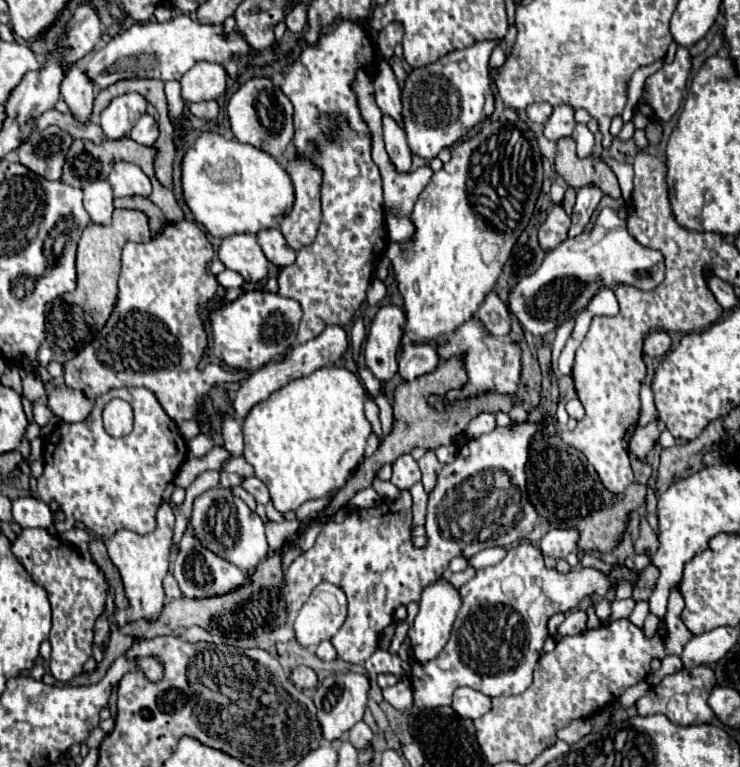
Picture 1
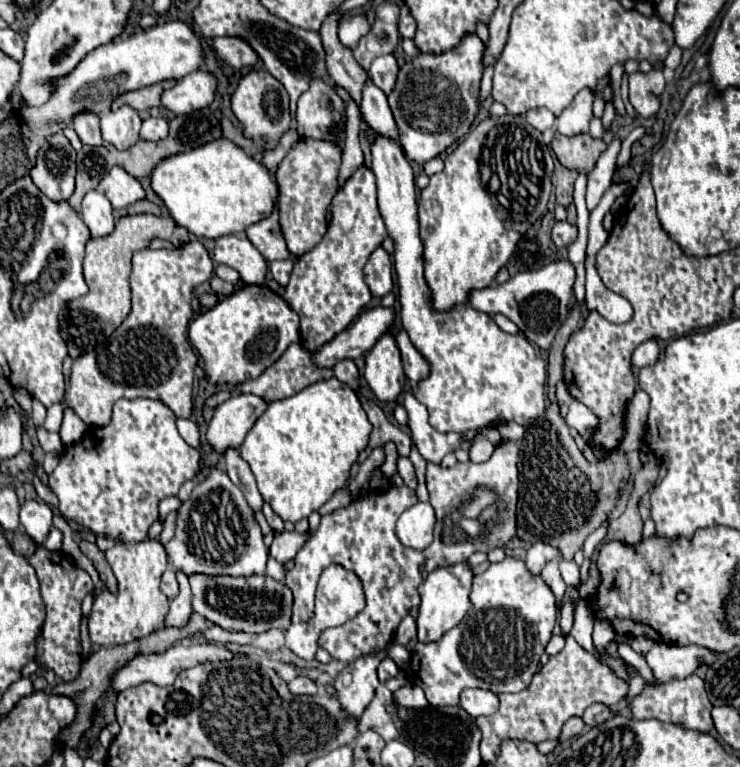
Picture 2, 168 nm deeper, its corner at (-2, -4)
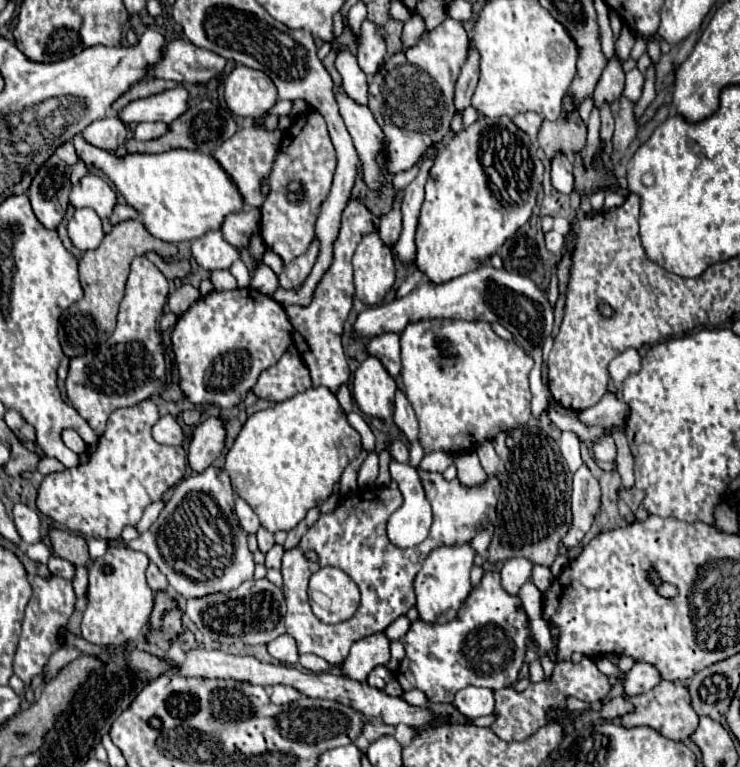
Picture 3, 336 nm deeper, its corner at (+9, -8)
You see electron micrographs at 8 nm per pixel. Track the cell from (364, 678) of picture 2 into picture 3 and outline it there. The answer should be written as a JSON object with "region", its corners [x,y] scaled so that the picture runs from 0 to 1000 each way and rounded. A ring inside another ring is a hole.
{"region":[[[508,824],[476,840],[462,874],[473,884],[484,889],[495,889],[495,881],[500,879],[500,874],[508,868],[524,866],[524,860],[527,860],[527,834],[522,824]]]}

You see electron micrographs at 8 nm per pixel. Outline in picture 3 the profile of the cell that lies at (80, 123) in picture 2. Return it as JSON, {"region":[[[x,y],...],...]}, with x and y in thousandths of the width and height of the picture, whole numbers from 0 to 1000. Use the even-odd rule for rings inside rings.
{"region":[[[111,177],[100,180],[103,198],[108,209],[119,216],[135,219],[154,240],[154,245],[170,258],[186,279],[197,300],[222,316],[265,313],[270,305],[295,300],[303,284],[327,271],[327,258],[319,240],[308,232],[300,216],[286,201],[270,201],[259,196],[227,196],[219,201],[168,201],[157,203],[151,198],[135,196]]]}

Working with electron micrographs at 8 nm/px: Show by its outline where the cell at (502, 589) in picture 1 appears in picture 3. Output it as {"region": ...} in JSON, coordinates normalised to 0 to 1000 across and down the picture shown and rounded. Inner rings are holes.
{"region":[[[654,748],[649,764],[635,772],[635,777],[622,790],[614,808],[603,814],[578,814],[573,808],[559,808],[554,821],[546,827],[543,840],[547,845],[546,860],[535,876],[535,884],[546,900],[570,900],[581,915],[611,915],[614,905],[627,894],[659,894],[665,900],[692,894],[700,887],[700,876],[708,863],[708,850],[714,842],[714,803],[705,793],[700,777],[689,777],[676,764],[676,748]]]}

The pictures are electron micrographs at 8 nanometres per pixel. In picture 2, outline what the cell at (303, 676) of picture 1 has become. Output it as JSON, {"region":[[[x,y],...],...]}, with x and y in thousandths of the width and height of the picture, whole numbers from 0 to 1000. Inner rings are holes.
{"region":[[[404,881],[391,889],[391,900],[396,905],[428,905],[428,892],[415,881]]]}

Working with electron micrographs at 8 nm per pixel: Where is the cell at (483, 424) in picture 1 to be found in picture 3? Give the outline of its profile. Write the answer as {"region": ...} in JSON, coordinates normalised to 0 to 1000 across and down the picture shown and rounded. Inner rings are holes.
{"region":[[[641,587],[622,589],[614,595],[614,608],[619,610],[619,626],[630,636],[649,636],[659,626],[659,618],[649,608],[646,592]]]}

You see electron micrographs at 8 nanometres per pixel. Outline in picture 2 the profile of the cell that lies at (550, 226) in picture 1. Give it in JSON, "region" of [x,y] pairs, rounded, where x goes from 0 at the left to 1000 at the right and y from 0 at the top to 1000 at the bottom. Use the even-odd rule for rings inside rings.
{"region":[[[766,287],[750,289],[745,313],[750,316],[753,323],[766,323],[769,318],[774,318],[780,313],[780,295],[777,292],[769,292]]]}

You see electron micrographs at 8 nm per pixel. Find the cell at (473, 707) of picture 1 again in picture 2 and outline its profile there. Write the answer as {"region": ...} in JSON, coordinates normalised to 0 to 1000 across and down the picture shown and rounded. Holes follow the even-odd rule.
{"region":[[[626,900],[623,923],[631,931],[636,931],[639,936],[658,934],[658,931],[666,931],[674,923],[674,913],[661,900]]]}

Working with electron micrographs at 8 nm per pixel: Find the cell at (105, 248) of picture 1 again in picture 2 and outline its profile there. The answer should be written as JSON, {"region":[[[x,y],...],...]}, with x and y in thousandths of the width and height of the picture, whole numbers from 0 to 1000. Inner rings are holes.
{"region":[[[185,279],[166,282],[158,287],[155,300],[139,310],[123,310],[115,323],[112,357],[120,373],[120,381],[112,389],[101,389],[85,399],[80,407],[80,430],[82,441],[91,449],[93,464],[101,469],[118,456],[128,456],[134,446],[150,438],[150,433],[172,415],[177,404],[177,378],[174,378],[174,357],[177,357],[177,334],[182,326],[199,323],[207,310],[223,310],[234,318],[245,321],[255,316],[255,302],[242,295],[231,282],[207,282],[207,279]]]}

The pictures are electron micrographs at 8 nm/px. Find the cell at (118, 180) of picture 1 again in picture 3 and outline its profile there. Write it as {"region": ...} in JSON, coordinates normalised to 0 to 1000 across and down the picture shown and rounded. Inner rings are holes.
{"region":[[[119,227],[97,245],[95,266],[100,271],[124,271],[135,284],[146,284],[157,269],[157,250],[135,229]]]}

